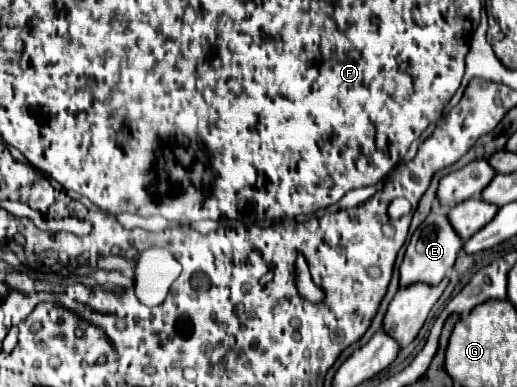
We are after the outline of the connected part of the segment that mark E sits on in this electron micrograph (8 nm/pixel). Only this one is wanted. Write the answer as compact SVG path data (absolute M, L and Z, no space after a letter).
M431 213L421 225L419 229L413 233L403 263L399 267L399 287L409 287L413 283L427 283L427 285L439 285L441 279L449 273L449 269L453 267L457 253L463 249L463 241L459 239L459 235L455 235L451 223L447 221L445 215L435 215Z

